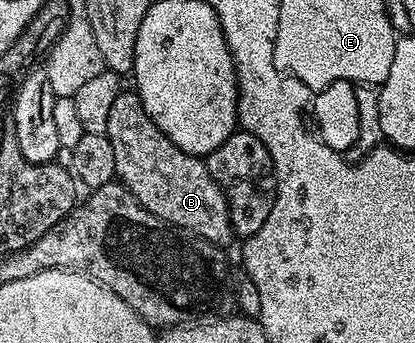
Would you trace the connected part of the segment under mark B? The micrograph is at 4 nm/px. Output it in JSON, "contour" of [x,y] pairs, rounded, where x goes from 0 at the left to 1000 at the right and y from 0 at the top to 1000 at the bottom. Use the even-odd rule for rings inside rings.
{"contour":[[[289,262],[287,280],[275,289],[272,306],[263,318],[255,397],[272,423],[277,507],[284,531],[311,548],[320,574],[352,615],[470,697],[492,697],[496,706],[533,720],[564,703],[566,682],[542,586],[542,563],[533,563],[523,528],[513,528],[496,472],[482,455],[458,452],[427,434],[427,423],[417,423],[417,411],[407,411],[407,399],[398,399],[398,388],[388,388],[388,376],[378,376],[378,364],[359,341],[359,329],[349,329],[345,300],[323,262]]]}

